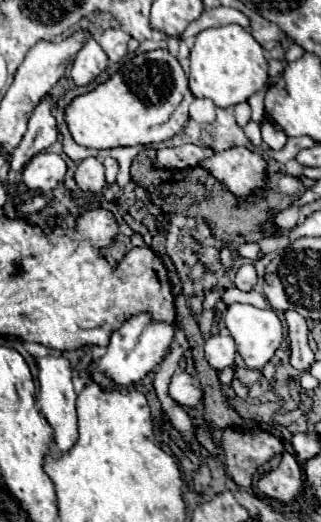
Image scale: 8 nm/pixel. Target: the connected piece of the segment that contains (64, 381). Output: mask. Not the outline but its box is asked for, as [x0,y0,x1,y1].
[38,357,78,453]

